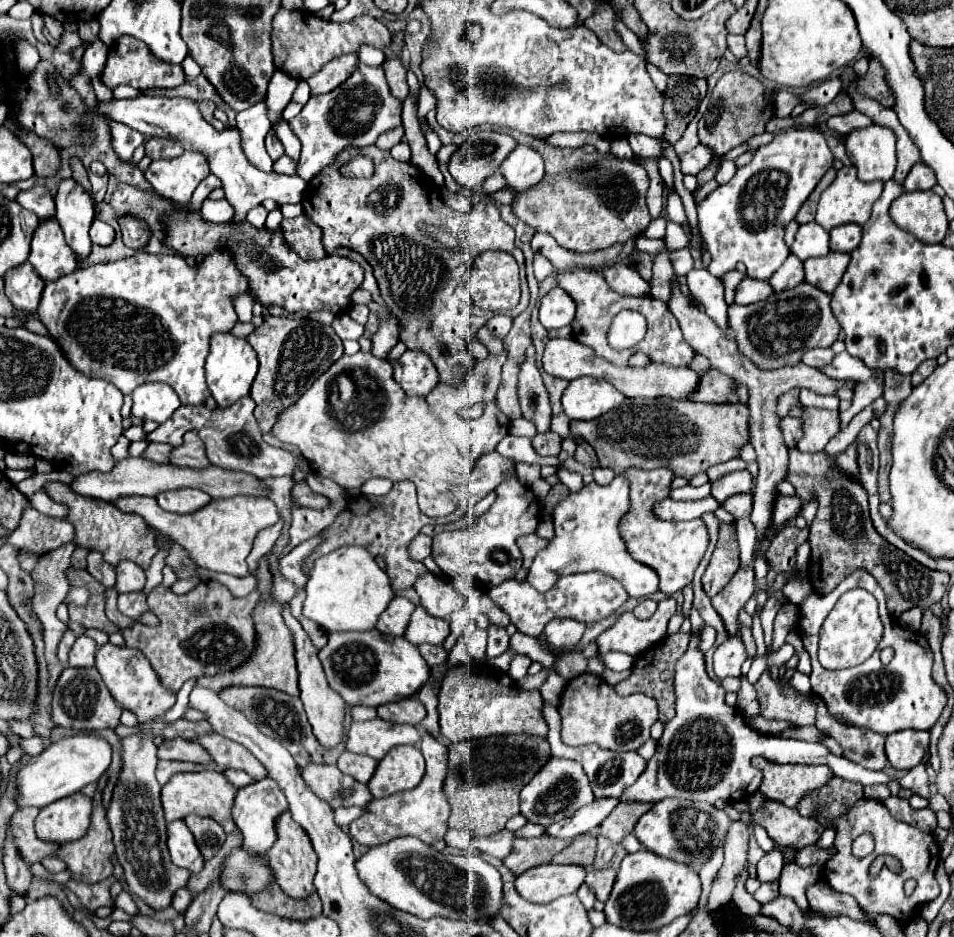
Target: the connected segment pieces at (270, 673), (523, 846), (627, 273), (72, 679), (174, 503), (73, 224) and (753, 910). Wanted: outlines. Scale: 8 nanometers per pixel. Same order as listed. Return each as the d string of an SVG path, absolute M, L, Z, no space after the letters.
M267 557L259 559L257 567L257 589L261 593L261 603L253 611L253 623L255 623L255 651L251 653L251 659L243 663L243 667L235 667L235 671L225 671L213 677L199 677L199 685L209 687L213 691L221 691L223 687L229 685L257 685L257 687L273 687L279 691L285 691L293 697L299 697L299 687L297 687L297 667L295 667L295 657L293 657L293 633L283 621L283 609L285 605L279 603L271 591L273 575L269 571Z
M541 835L535 839L515 839L515 847L511 851L511 855L507 855L507 859L503 859L503 865L513 873L513 875L521 875L523 871L543 865L543 863L551 863L553 855L559 853L561 849L565 849L571 841L563 841L563 839L551 839L549 835Z
M623 263L603 267L603 277L609 283L609 287L621 295L633 295L633 297L649 295L649 283L643 281L633 269L629 269Z
M67 667L55 689L53 689L53 721L59 727L69 727L75 731L97 731L97 729L115 729L119 725L123 709L115 703L109 689L105 687L99 671L95 667L89 669L73 669Z
M185 487L183 491L163 491L163 495L157 495L155 499L161 509L171 513L193 513L211 501L207 493L199 489L191 491L189 487Z
M65 179L59 185L55 205L57 205L55 217L63 227L65 241L75 251L77 263L81 263L91 255L89 227L95 217L93 201L81 185L77 185L73 179Z
M747 866L741 872L741 875L737 878L737 885L732 895L732 900L743 915L756 916L760 912L761 904L753 899L751 894L745 891L745 881L749 873Z

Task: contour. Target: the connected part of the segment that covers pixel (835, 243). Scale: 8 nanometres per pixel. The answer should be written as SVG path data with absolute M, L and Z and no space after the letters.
M839 225L829 231L831 251L851 253L861 243L861 227L859 225Z

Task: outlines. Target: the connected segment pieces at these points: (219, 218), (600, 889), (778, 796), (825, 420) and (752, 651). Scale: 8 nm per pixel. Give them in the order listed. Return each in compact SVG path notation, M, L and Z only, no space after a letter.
M207 199L207 201L203 203L203 209L201 209L201 219L203 219L203 221L219 225L219 223L231 221L231 217L233 217L233 209L231 209L231 205L227 203L227 199L221 199L221 201L211 201L211 199Z
M591 869L585 877L585 883L595 891L595 897L599 901L607 901L611 889L613 889L613 883L615 883L615 875L617 871L615 869Z
M755 757L753 765L765 775L759 791L787 807L795 807L803 795L823 787L833 777L827 765L775 765L761 757Z
M796 407L790 415L803 417L803 439L799 441L797 449L805 453L817 453L823 451L827 441L839 431L839 411L825 411L825 409L803 409Z
M747 629L747 631L741 631L739 635L745 645L748 658L754 658L757 653L757 647L755 644L755 639L751 633L751 629Z

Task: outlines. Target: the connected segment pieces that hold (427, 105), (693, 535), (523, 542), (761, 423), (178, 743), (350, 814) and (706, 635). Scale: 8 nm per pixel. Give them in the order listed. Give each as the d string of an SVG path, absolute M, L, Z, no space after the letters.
M421 85L421 89L419 89L419 111L417 117L422 134L424 134L426 127L426 115L433 107L435 107L435 95L431 95L431 91L427 91L425 85Z
M663 467L653 471L631 469L625 475L631 483L631 509L621 519L621 533L625 537L627 549L633 559L655 569L655 573L659 575L659 591L673 595L691 583L693 573L699 561L703 559L703 553L709 543L705 525L701 523L701 519L675 523L675 521L661 521L651 515L653 503L663 497L669 497L669 485L673 479L671 469L663 469Z
M523 535L523 537L517 539L517 543L519 543L519 551L521 551L521 555L523 555L523 565L525 565L527 569L531 567L533 557L535 557L541 549L547 547L547 539L541 539L541 537L537 537L537 535Z
M673 283L673 295L671 301L667 303L669 311L675 315L675 319L679 321L679 327L683 331L685 341L701 355L705 355L711 361L711 367L723 371L725 375L731 375L731 379L735 379L739 385L747 385L749 387L749 411L751 411L751 445L757 451L757 461L759 461L759 477L757 477L757 487L755 487L755 497L753 497L753 513L751 513L751 521L757 527L757 545L767 551L769 547L769 539L765 537L767 529L771 527L771 511L773 511L773 501L775 501L775 483L783 481L787 475L787 447L783 443L783 433L779 429L779 421L781 417L777 415L777 399L787 393L793 387L805 387L811 389L815 393L831 393L835 395L835 391L845 385L849 389L855 387L855 383L851 381L835 381L827 375L823 375L821 371L807 367L803 363L797 363L795 367L779 367L777 371L761 371L759 367L755 367L755 363L751 363L735 345L735 339L725 333L719 331L719 325L703 311L699 311L681 291L679 291L679 283Z
M167 739L157 747L159 759L171 759L171 761L191 761L191 763L211 763L209 753L193 741L185 739Z
M347 807L347 809L337 809L335 811L335 823L339 825L339 827L347 827L355 817L361 817L363 813L361 813L363 809L359 809L359 807Z
M703 627L699 635L699 647L703 653L707 653L715 643L715 629L713 627Z

